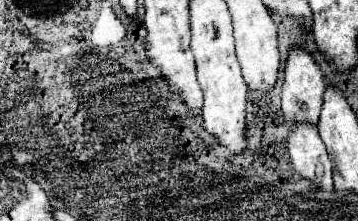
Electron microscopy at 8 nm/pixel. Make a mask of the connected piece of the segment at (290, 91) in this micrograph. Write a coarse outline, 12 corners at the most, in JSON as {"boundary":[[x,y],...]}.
{"boundary":[[289,47],[283,69],[285,123],[317,123],[325,91],[313,55]]}

